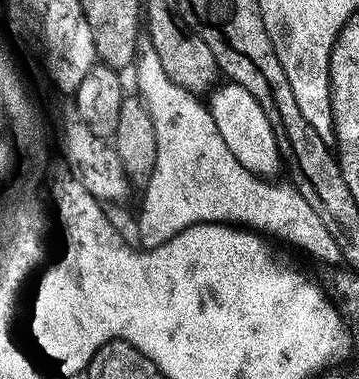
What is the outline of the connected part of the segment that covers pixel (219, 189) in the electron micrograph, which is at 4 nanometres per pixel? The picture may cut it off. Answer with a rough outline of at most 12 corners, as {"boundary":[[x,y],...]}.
{"boundary":[[137,57],[156,170],[136,220],[143,249],[197,224],[280,236],[343,263],[289,182],[224,146],[209,107]]}

